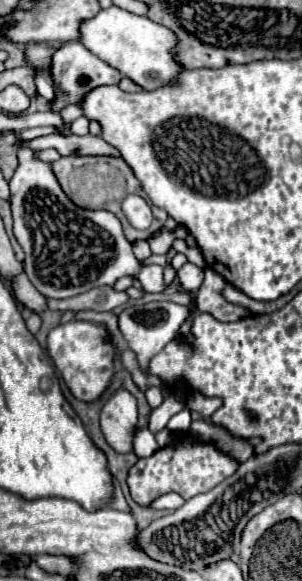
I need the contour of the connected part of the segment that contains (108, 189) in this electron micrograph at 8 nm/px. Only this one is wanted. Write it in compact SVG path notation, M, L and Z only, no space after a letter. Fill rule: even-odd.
M78 155L60 157L58 161L52 163L52 171L54 171L56 179L60 181L64 193L66 193L78 207L94 209L94 205L100 205L102 209L108 209L108 211L116 213L118 219L120 219L122 225L124 225L124 233L126 233L128 241L132 241L132 243L138 241L138 239L148 239L148 237L152 237L152 233L156 233L158 229L162 229L164 223L166 223L166 219L168 219L168 213L166 213L164 209L152 207L152 211L154 211L154 221L152 221L152 225L150 225L148 229L138 231L138 229L134 229L134 227L128 223L128 219L124 217L124 213L122 213L122 209L120 209L122 199L124 199L126 195L130 195L130 193L138 193L138 195L142 195L142 197L146 199L146 193L144 193L140 181L136 179L136 175L132 173L132 169L130 169L130 167L126 165L126 161L120 159L120 157L112 157L112 155L100 155L100 157L78 157ZM94 165L104 165L104 167L108 167L108 169L112 169L112 173L106 173L106 171L102 173L102 171L100 171L100 173L96 173L98 177L92 177L94 171L86 171L86 169L90 169L90 167L94 167Z

